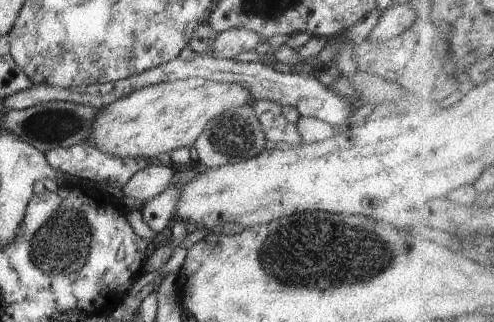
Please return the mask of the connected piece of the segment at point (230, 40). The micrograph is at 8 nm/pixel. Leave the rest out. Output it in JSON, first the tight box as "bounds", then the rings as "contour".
{"bounds":[210,29,260,60],"contour":[[[229,29],[216,36],[210,54],[218,59],[231,60],[242,52],[255,50],[255,46],[260,43],[260,34],[245,29]]]}

